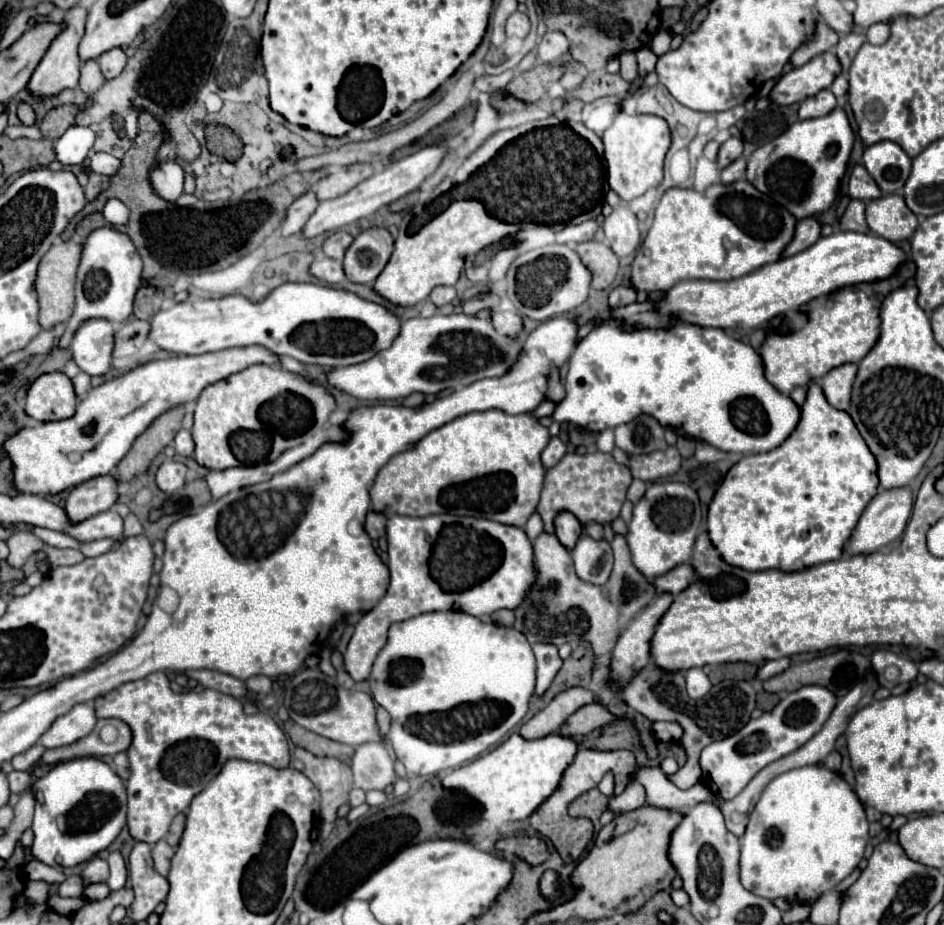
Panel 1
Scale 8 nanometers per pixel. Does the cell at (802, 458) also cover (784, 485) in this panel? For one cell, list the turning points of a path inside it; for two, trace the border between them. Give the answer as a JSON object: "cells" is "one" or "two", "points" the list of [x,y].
{"cells":"one","points":[[785,483]]}

